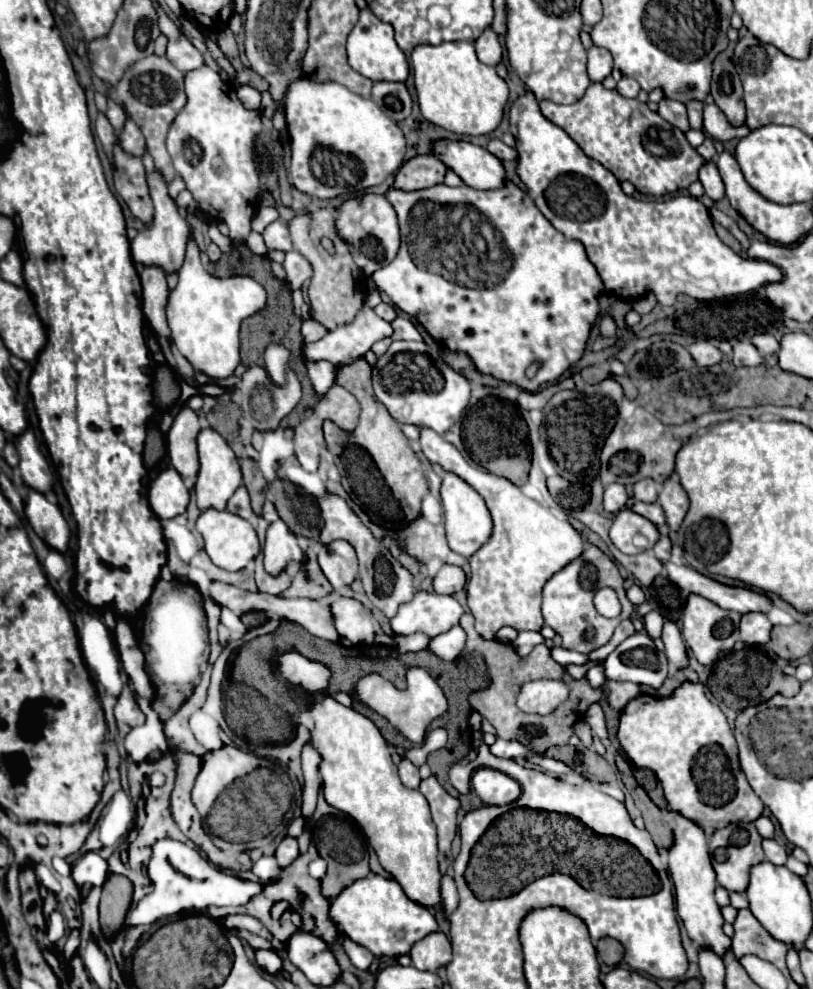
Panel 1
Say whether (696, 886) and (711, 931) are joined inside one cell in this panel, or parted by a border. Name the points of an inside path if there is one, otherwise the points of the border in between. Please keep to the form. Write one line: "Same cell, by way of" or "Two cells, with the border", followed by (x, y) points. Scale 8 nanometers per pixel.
Same cell, by way of (713, 923)

